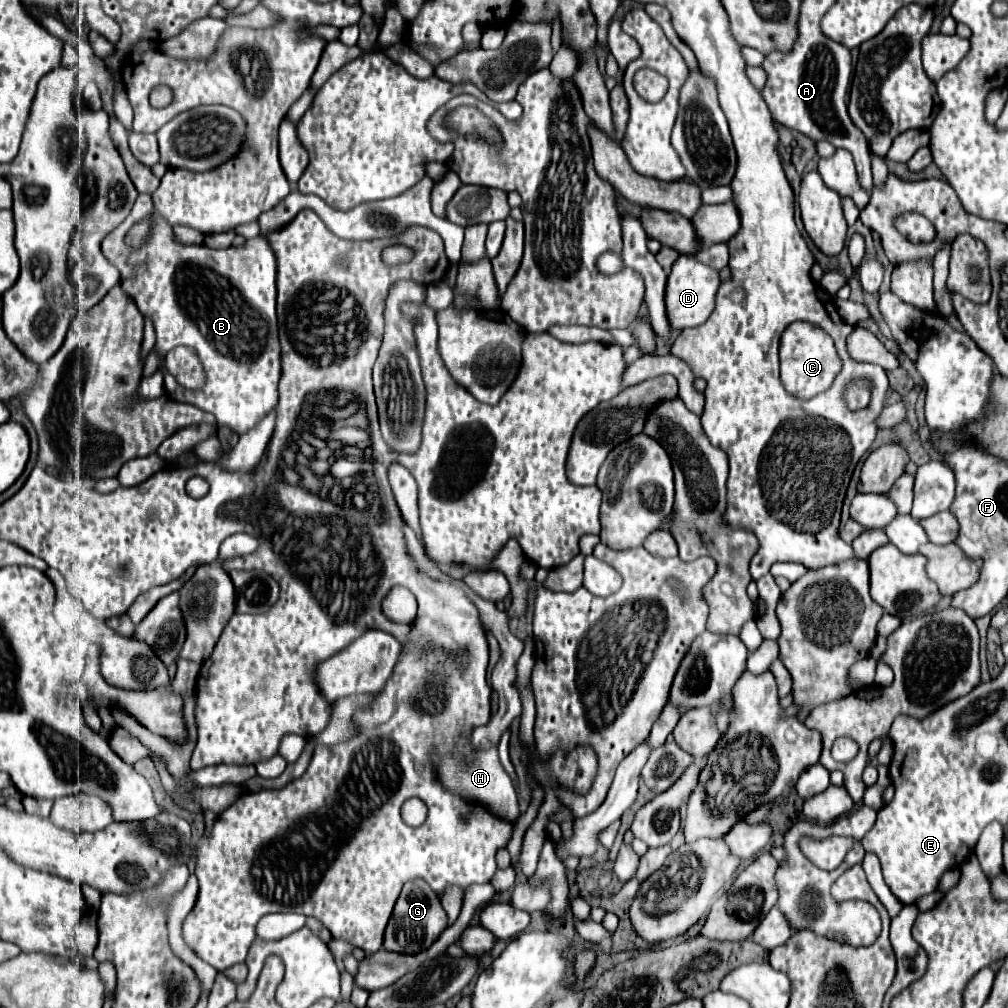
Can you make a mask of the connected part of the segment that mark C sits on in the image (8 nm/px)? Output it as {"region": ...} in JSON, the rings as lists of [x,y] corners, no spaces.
{"region":[[[790,323],[780,337],[780,379],[784,389],[798,399],[810,399],[826,391],[834,377],[840,373],[842,361],[834,349],[834,343],[826,331],[812,323]]]}

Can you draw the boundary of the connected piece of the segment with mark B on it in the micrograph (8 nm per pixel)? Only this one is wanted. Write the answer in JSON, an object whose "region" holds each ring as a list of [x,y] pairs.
{"region":[[[138,195],[136,203],[134,203],[134,207],[132,207],[132,213],[124,219],[124,223],[122,223],[120,227],[116,227],[116,229],[104,239],[104,243],[102,243],[102,253],[104,253],[104,257],[120,271],[120,287],[122,287],[122,291],[124,291],[126,295],[130,295],[130,297],[136,301],[140,313],[142,313],[144,317],[148,317],[148,319],[154,323],[154,329],[156,329],[156,347],[154,347],[154,349],[156,349],[156,353],[170,353],[174,347],[180,347],[180,345],[184,345],[184,347],[194,347],[196,353],[198,353],[198,359],[200,359],[202,369],[204,369],[204,375],[206,375],[204,385],[202,385],[200,389],[194,389],[194,391],[192,391],[192,389],[186,389],[186,387],[178,385],[178,381],[172,379],[170,373],[164,373],[164,387],[166,387],[166,393],[168,393],[174,401],[190,403],[190,405],[194,405],[194,407],[198,407],[198,409],[202,409],[202,411],[212,413],[212,415],[216,417],[218,425],[224,425],[224,427],[228,427],[228,429],[232,429],[234,433],[242,435],[242,433],[246,433],[248,429],[252,429],[252,427],[254,427],[270,409],[274,409],[276,403],[278,403],[280,345],[278,345],[278,327],[276,327],[276,255],[274,255],[270,243],[268,243],[264,237],[248,239],[242,247],[230,247],[230,249],[226,249],[226,251],[214,251],[214,249],[210,249],[210,247],[206,247],[206,245],[186,245],[186,243],[180,243],[180,241],[174,241],[174,239],[152,239],[152,241],[150,241],[148,245],[143,246],[143,248],[129,248],[124,241],[128,229],[130,229],[136,221],[144,219],[146,215],[150,215],[152,211],[154,211],[152,197],[150,197],[150,195]]]}

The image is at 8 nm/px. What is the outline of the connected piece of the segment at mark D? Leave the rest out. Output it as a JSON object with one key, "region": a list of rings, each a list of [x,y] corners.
{"region":[[[680,255],[672,265],[672,273],[666,283],[666,311],[670,313],[670,325],[674,325],[674,329],[704,325],[714,311],[718,287],[720,275],[714,267],[704,265],[694,255]]]}

